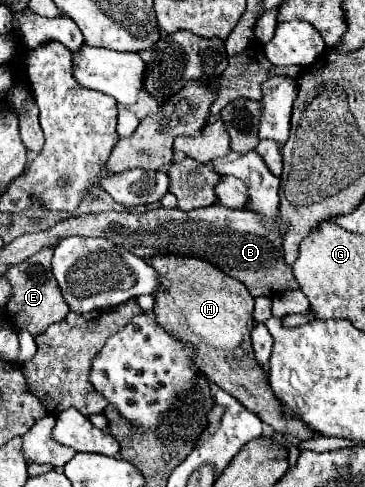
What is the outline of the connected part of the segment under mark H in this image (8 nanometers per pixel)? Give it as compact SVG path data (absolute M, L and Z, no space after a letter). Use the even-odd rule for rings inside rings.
M153 255L147 263L155 267L159 275L159 291L155 293L153 305L157 323L171 331L177 339L195 345L195 363L201 373L233 395L249 411L259 415L263 423L281 433L295 435L299 441L311 439L311 431L307 431L299 419L289 419L279 411L281 403L269 387L267 373L255 363L251 347L251 331L255 327L253 297L247 287L197 257Z

